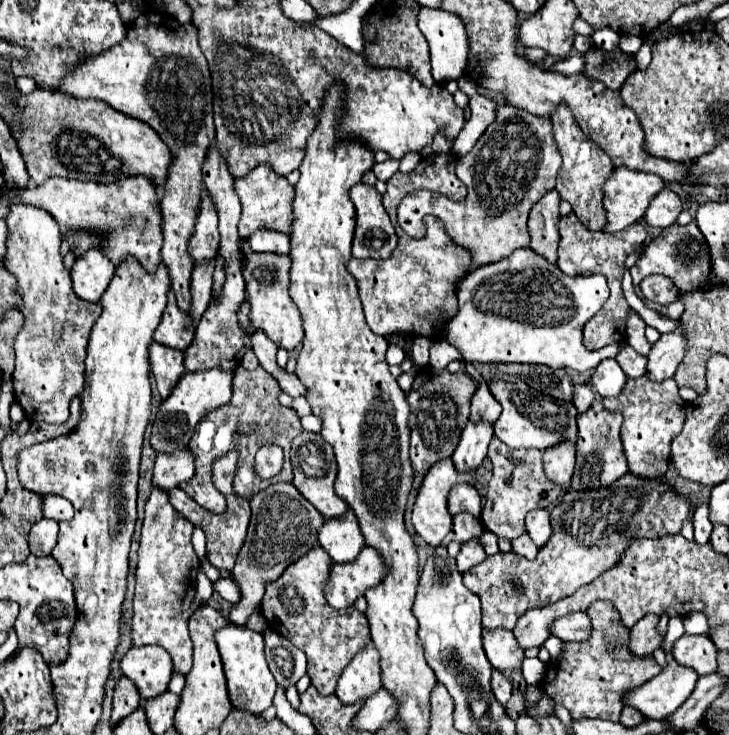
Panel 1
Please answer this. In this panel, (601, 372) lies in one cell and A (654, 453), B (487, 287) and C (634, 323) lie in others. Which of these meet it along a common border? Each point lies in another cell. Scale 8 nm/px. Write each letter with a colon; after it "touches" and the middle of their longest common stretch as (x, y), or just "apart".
A: touches (619, 392)
B: touches (601, 362)
C: apart

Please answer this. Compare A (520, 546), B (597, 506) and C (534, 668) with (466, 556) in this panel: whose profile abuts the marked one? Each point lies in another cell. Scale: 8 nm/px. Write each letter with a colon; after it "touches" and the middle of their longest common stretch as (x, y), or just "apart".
A: apart
B: touches (474, 565)
C: apart

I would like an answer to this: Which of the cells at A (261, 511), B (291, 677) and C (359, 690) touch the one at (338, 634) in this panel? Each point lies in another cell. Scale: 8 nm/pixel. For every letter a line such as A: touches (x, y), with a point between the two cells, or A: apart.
A: touches (281, 574)
B: touches (293, 645)
C: touches (347, 664)

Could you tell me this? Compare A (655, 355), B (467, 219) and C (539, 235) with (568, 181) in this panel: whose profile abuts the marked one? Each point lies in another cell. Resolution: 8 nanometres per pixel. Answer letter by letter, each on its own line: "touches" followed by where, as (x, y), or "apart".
A: apart
B: touches (557, 149)
C: touches (558, 194)

